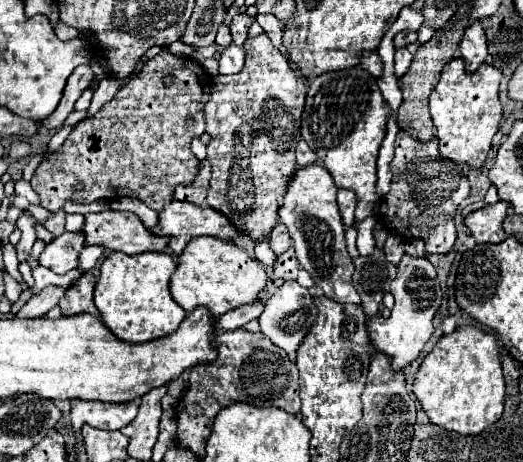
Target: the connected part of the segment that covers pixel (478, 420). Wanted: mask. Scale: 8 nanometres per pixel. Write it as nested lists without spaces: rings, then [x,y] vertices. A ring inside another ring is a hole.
[[[460,326],[452,334],[442,336],[434,350],[424,358],[416,380],[414,380],[414,394],[422,406],[422,410],[428,414],[430,422],[436,426],[442,426],[444,430],[458,432],[462,436],[468,434],[480,434],[484,428],[492,426],[504,410],[504,378],[502,378],[502,366],[500,366],[500,352],[498,352],[498,340],[496,336],[476,328],[476,326]]]

